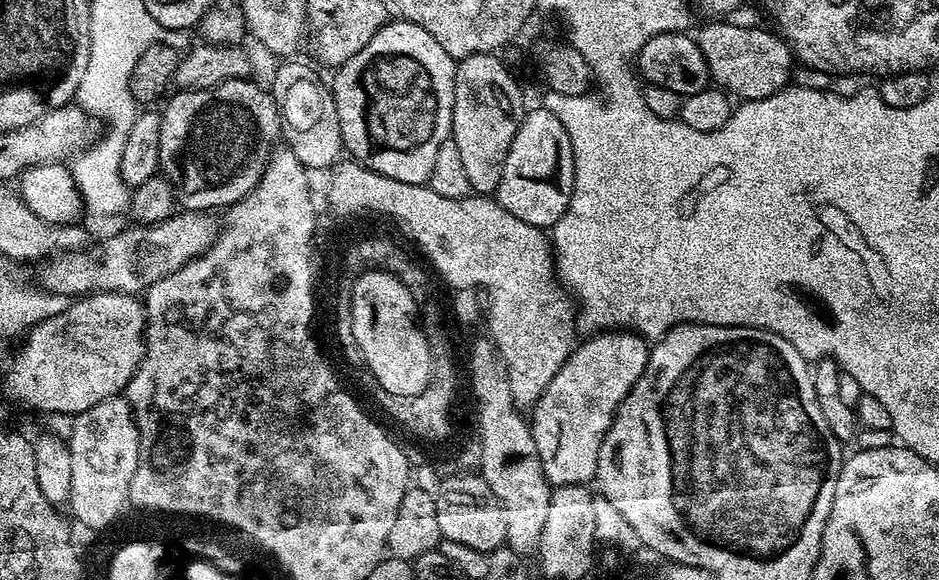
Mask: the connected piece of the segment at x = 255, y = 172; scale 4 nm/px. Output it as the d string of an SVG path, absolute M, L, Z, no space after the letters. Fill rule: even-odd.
M248 78L227 80L213 88L176 90L167 97L168 105L160 112L160 166L163 175L178 189L179 195L188 196L189 209L224 210L250 194L252 187L260 181L260 175L264 172L264 165L270 155L269 149L260 147L263 144L275 145L281 139L280 111L276 109L271 91L267 87L259 88L250 81Z

